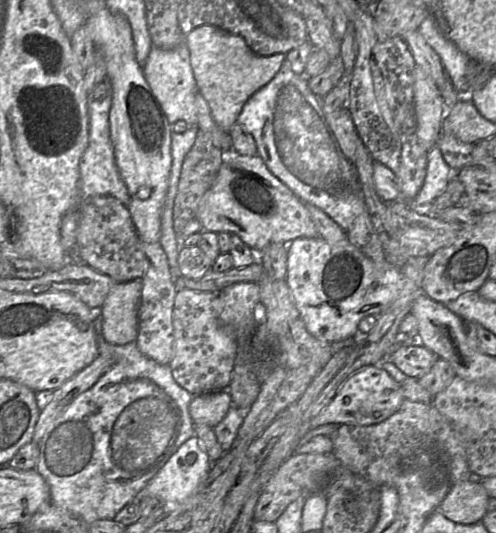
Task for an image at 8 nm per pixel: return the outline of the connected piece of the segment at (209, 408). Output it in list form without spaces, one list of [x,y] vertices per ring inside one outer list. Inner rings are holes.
[[[219,390],[194,396],[189,405],[189,413],[194,425],[214,428],[226,416],[231,406],[233,403],[229,392]]]

